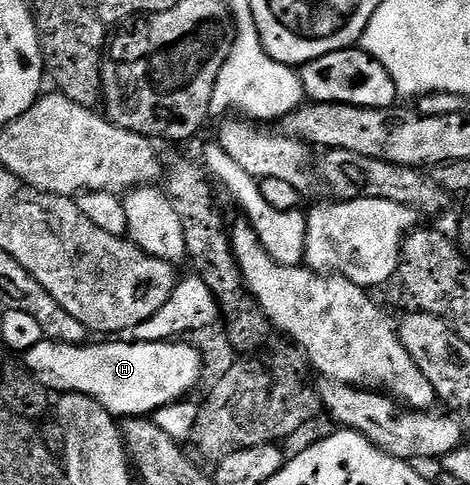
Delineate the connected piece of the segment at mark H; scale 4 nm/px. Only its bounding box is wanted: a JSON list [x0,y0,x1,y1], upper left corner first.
[26,341,203,417]

